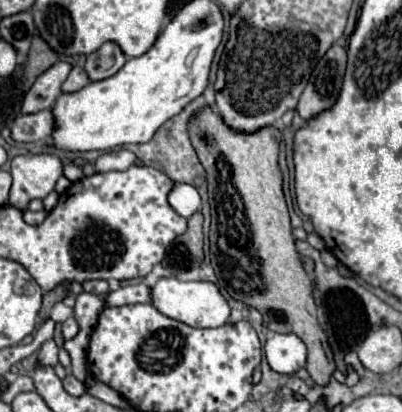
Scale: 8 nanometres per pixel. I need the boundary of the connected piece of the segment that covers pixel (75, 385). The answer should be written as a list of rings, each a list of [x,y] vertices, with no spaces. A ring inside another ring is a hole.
[[[67,374],[67,378],[63,380],[63,388],[65,388],[65,392],[69,392],[71,396],[83,396],[87,390],[85,390],[85,386],[73,376],[73,374]]]

